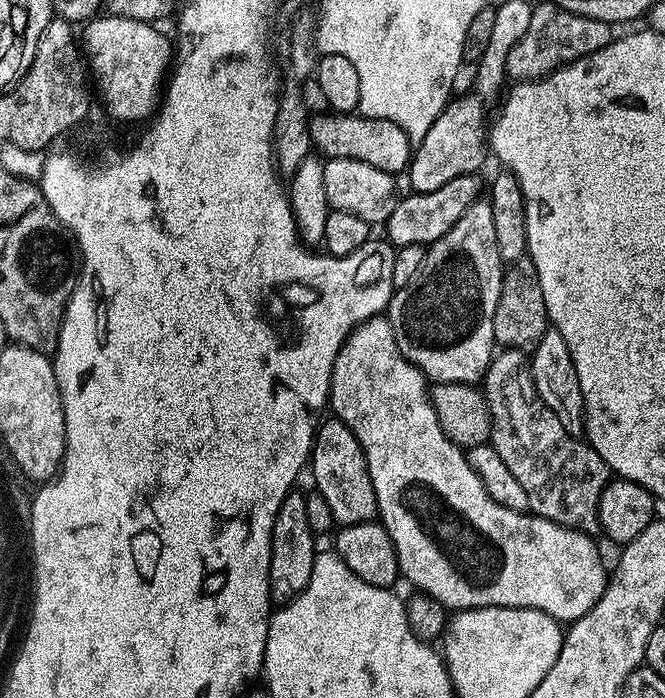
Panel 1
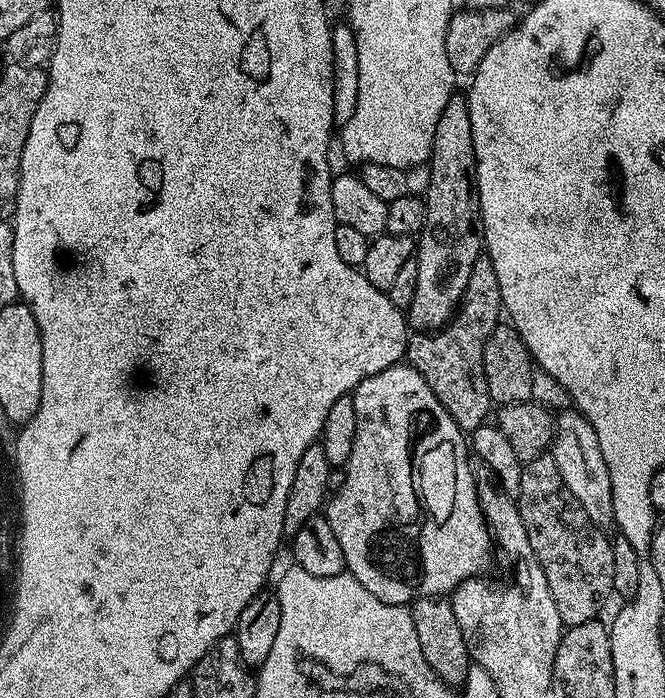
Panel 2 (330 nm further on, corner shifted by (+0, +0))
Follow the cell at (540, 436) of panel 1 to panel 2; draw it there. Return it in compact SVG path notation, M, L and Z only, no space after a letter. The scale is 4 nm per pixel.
M551 454L534 458L522 470L522 486L518 497L520 517L526 526L526 534L530 538L530 550L534 550L537 562L542 566L542 574L546 574L546 586L550 586L550 594L554 598L554 606L558 606L558 618L565 629L582 626L582 622L590 622L601 614L600 607L613 595L614 582L614 550L611 539L603 536L601 529L578 506L578 498L566 490L566 482L562 482L562 474L558 474L558 466Z

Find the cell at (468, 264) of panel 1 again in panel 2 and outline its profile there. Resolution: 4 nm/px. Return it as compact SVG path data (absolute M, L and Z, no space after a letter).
M453 94L446 110L442 110L438 126L434 126L432 155L426 171L426 222L414 248L414 258L418 262L418 286L414 290L414 302L410 302L406 309L406 320L416 330L440 330L459 308L466 282L470 282L470 270L474 270L474 262L482 255L480 197L474 183L476 155L467 95Z

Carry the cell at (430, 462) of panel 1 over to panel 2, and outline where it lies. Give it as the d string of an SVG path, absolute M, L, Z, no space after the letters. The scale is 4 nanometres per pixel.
M407 362L391 364L381 372L366 378L350 395L354 402L354 414L358 414L354 450L346 465L346 483L342 485L342 490L331 493L326 504L330 530L334 530L334 535L342 545L345 569L359 584L366 586L366 590L370 590L370 594L374 594L374 598L387 604L401 606L411 605L412 601L418 599L419 596L447 597L462 582L487 573L484 571L487 570L488 563L492 560L492 552L494 556L494 541L478 502L476 473L473 461L470 459L470 444L466 439L464 429L458 426L458 422L454 422L454 418L450 418L446 406L442 406L442 402L438 402L434 390L430 390L424 375Z

